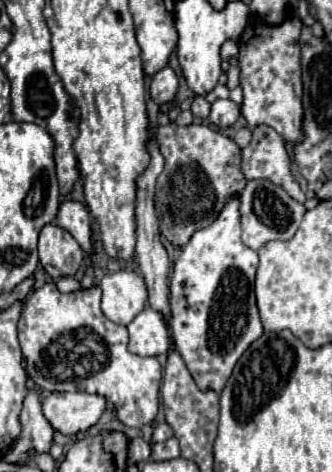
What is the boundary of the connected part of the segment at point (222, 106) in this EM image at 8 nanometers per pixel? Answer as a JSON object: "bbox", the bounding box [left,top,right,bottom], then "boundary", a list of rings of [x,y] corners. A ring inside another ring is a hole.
{"bbox":[210,99,240,129],"boundary":[[[216,99],[210,107],[210,123],[218,129],[232,127],[240,117],[240,107],[232,99]]]}

